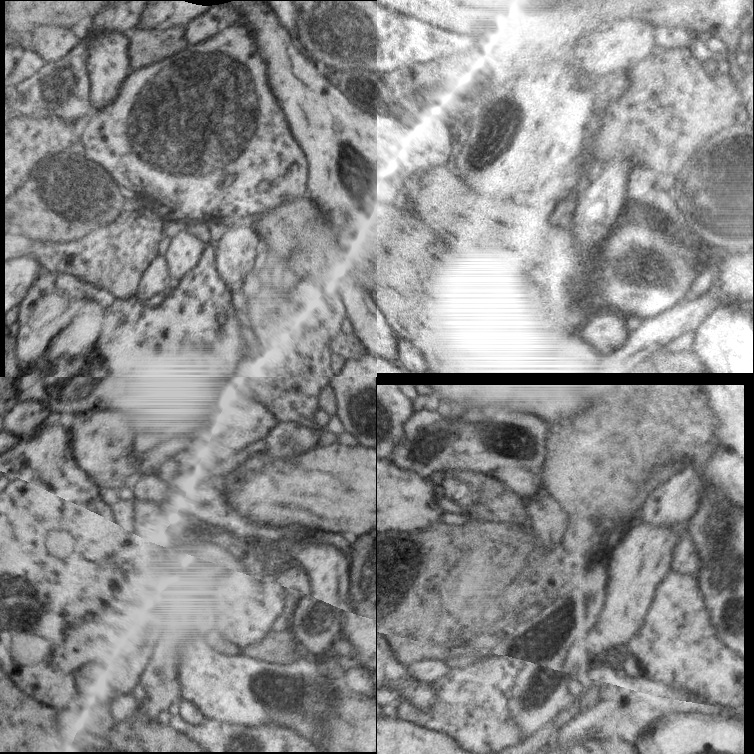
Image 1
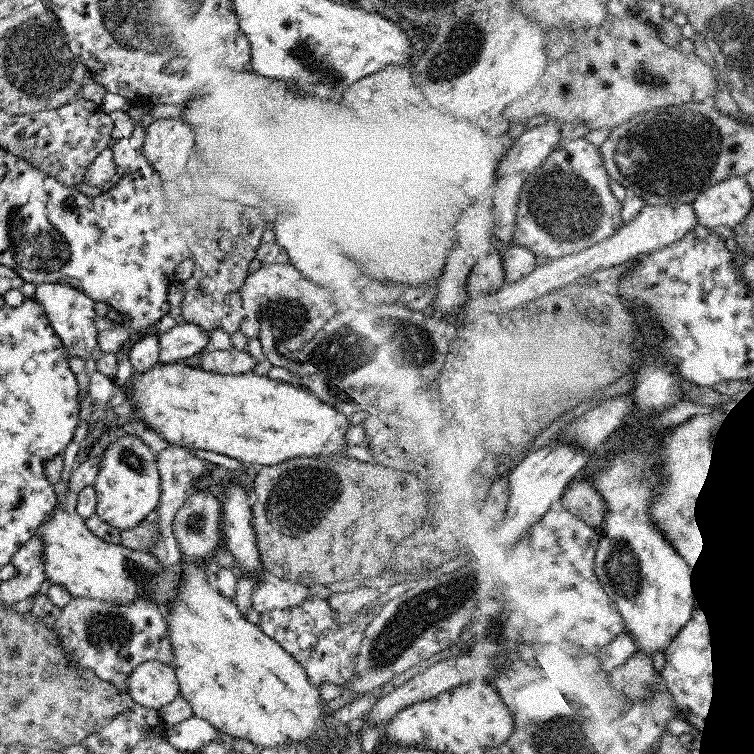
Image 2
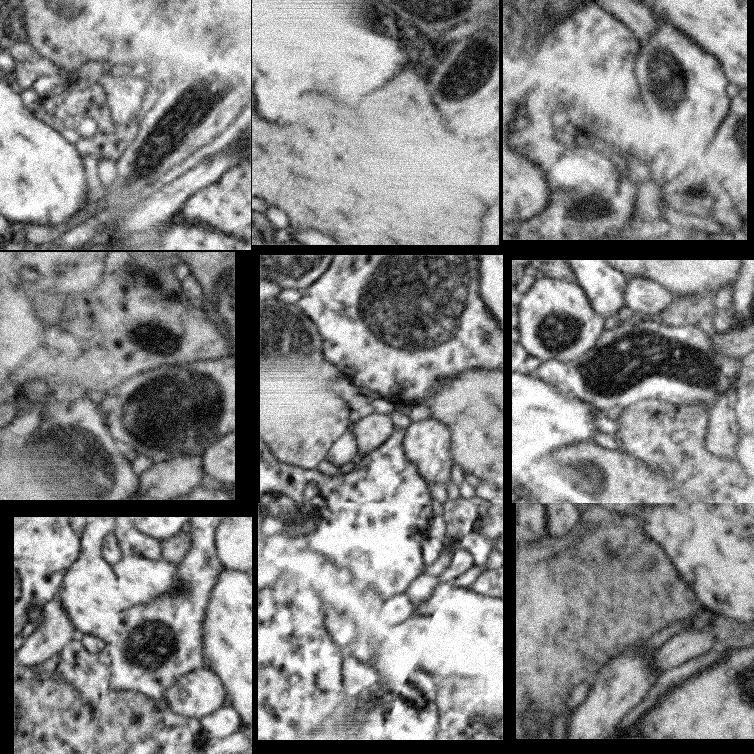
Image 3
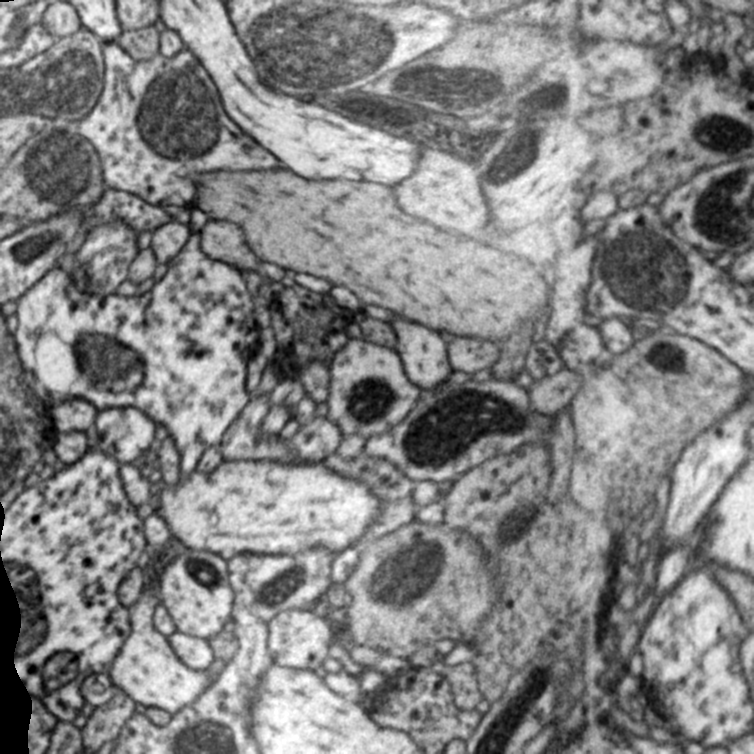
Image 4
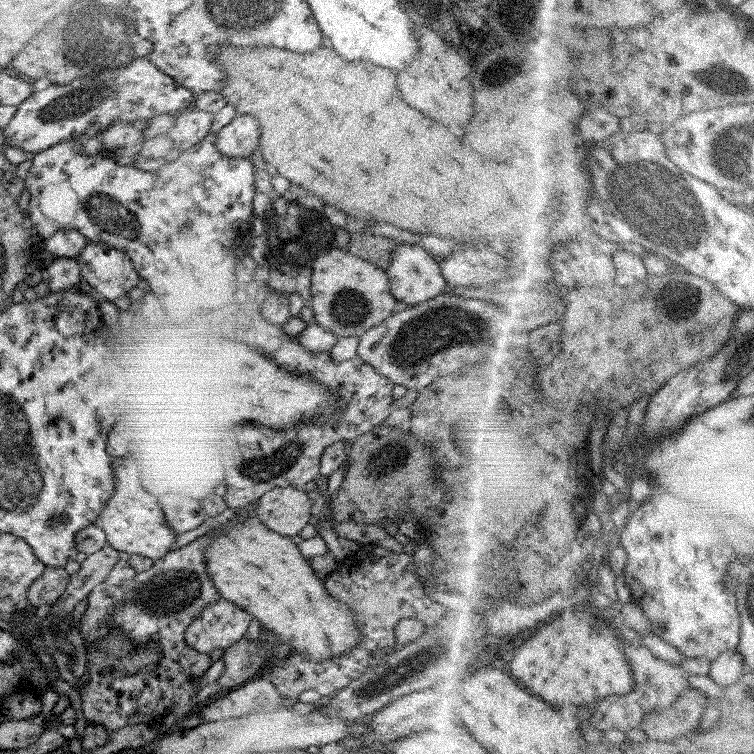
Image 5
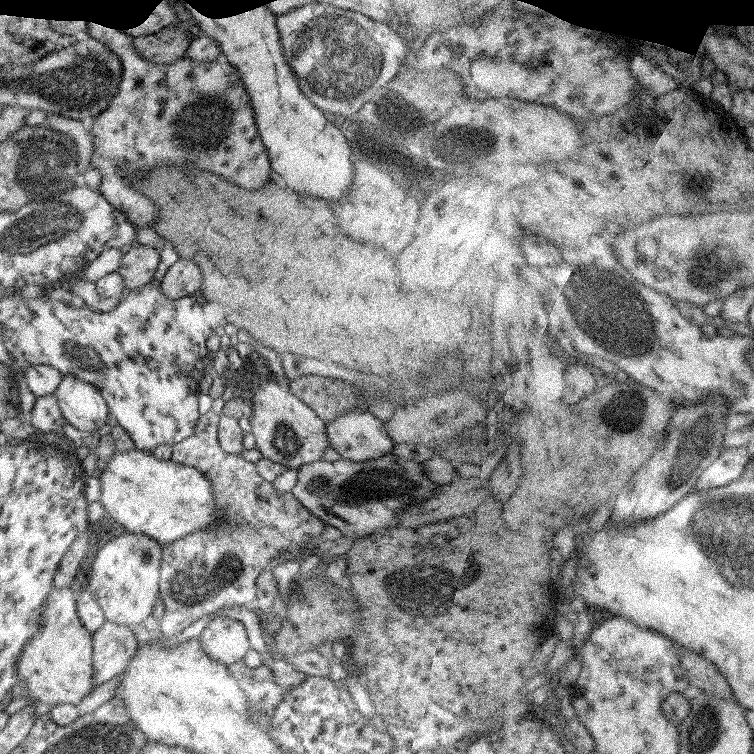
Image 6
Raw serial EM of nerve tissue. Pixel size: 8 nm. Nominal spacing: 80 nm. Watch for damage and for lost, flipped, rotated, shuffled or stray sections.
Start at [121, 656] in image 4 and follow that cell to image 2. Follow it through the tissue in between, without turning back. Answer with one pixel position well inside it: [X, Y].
[73, 557]

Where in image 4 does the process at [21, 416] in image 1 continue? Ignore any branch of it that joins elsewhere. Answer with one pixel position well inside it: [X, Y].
[70, 416]

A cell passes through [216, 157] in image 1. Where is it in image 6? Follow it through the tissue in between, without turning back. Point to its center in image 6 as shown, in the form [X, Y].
[188, 112]

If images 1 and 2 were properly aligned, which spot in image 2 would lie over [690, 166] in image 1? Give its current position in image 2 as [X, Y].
[632, 127]

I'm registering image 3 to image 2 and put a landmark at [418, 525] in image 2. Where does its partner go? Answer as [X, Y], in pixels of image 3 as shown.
[175, 1]

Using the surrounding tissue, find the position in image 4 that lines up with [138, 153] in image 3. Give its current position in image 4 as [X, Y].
[485, 737]

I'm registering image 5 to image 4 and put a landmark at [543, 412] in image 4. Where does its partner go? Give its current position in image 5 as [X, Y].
[526, 323]

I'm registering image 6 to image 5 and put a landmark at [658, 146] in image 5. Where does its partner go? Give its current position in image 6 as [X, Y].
[618, 252]

